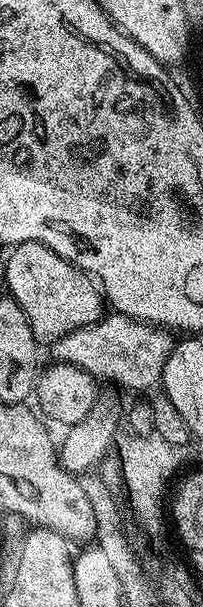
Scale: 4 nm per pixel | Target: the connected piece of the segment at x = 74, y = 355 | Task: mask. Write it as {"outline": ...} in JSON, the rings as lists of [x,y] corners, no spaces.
{"outline":[[[116,311],[102,316],[94,325],[71,331],[52,342],[52,360],[57,363],[74,365],[87,371],[102,382],[114,381],[125,389],[149,389],[161,379],[161,372],[171,355],[175,337],[170,330],[135,321]]]}

